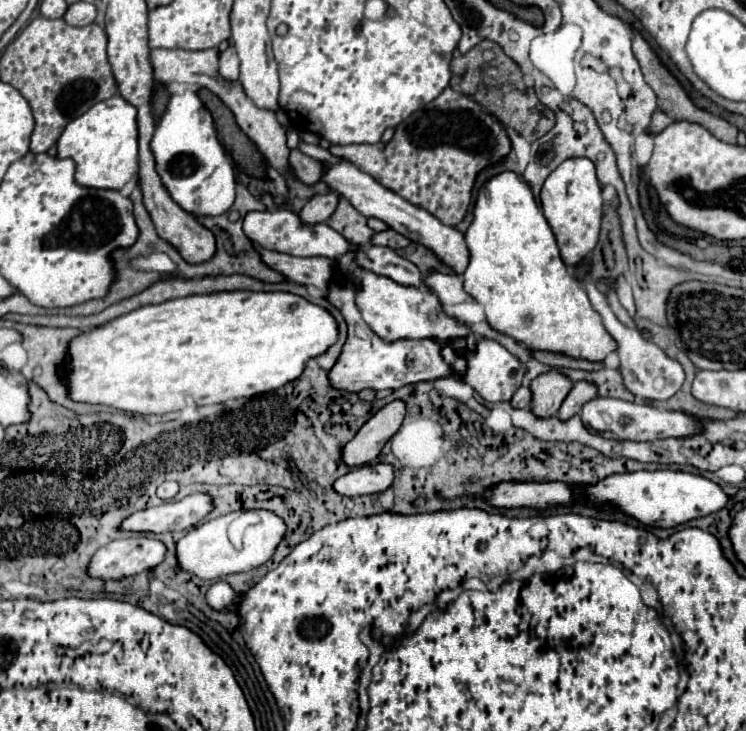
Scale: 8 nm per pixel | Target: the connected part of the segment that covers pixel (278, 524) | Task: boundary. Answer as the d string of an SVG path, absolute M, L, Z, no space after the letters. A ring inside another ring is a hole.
M260 510L260 518L262 518L260 524L254 524L254 532L246 536L244 548L236 550L228 540L228 526L234 518L236 518L236 512L230 512L226 516L208 520L204 524L192 528L176 546L176 556L178 556L180 568L186 572L192 572L204 580L218 580L218 578L224 578L228 574L248 572L252 568L266 564L286 534L284 520L270 510Z

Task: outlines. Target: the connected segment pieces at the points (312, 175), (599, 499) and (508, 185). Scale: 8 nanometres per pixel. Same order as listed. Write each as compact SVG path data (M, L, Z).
M298 148L290 150L290 156L288 156L288 166L294 174L298 174L298 178L306 184L316 184L320 182L320 174L324 174L324 170L320 170L320 162L318 160L312 160L310 156L302 154Z
M656 470L656 471L636 471L621 474L612 474L612 478L604 478L596 490L592 490L592 502L590 504L604 504L612 502L616 504L618 510L634 516L642 524L658 524L662 528L674 528L684 522L690 522L700 516L708 516L712 512L718 512L726 506L730 496L712 480L698 476L698 474L688 474L680 470Z
M506 170L484 182L478 190L474 204L474 220L464 232L464 240L470 252L468 268L464 270L464 290L484 306L488 324L534 350L562 352L572 358L584 358L602 362L606 354L616 350L614 338L604 330L600 316L592 310L584 288L568 274L567 266L560 258L560 250L552 228L548 226L540 206L534 200L532 186L522 180L520 174Z

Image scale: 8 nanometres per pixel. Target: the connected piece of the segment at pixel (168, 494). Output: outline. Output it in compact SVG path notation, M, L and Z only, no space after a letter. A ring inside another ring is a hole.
M164 482L156 490L156 496L162 498L162 500L172 500L176 494L178 494L178 484L176 482Z

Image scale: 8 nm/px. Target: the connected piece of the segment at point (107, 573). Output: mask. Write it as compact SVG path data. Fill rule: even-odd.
M120 538L94 554L88 574L104 580L134 576L158 566L164 560L164 554L166 546L156 538Z

